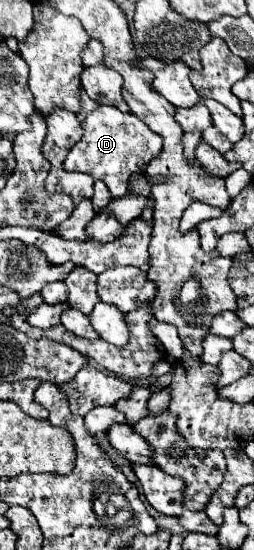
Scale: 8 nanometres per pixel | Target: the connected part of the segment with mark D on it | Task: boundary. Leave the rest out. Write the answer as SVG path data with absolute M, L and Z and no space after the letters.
M97 107L85 117L83 137L69 151L63 167L65 171L81 171L93 179L101 179L107 183L113 197L121 197L127 193L129 177L161 151L162 143L162 138L149 131L149 127L145 127L133 113L123 113L115 107Z

